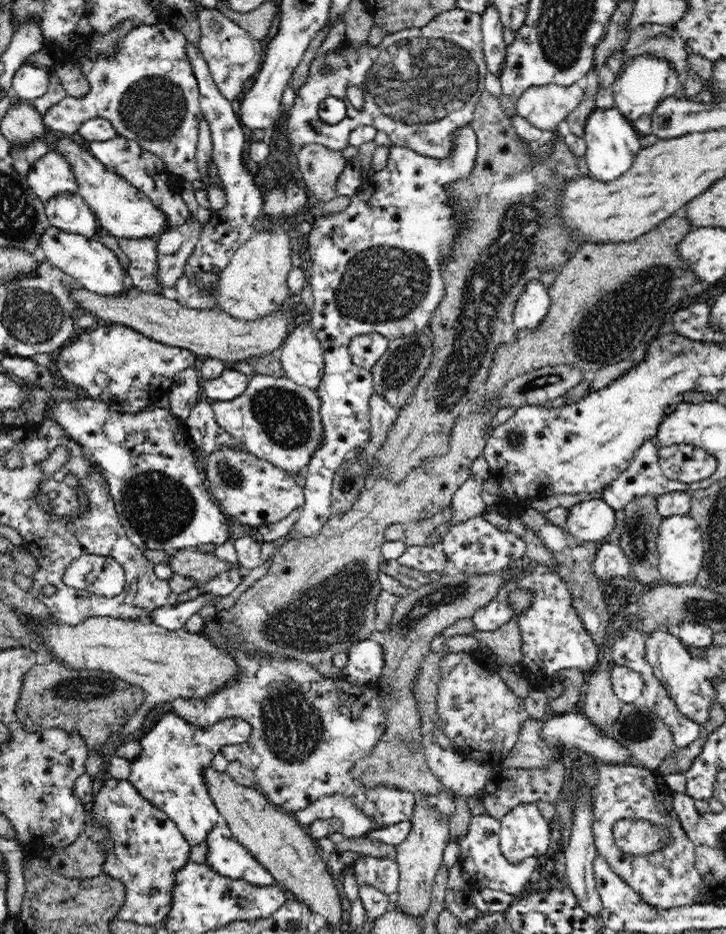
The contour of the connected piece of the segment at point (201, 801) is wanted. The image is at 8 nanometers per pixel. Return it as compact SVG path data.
M170 710L140 739L142 750L132 761L128 781L143 800L150 801L156 809L162 809L174 821L190 846L198 846L213 832L214 826L223 820L205 785L204 770L220 747L244 744L250 734L250 723L238 718L222 720L220 724L210 726L210 730L199 730Z

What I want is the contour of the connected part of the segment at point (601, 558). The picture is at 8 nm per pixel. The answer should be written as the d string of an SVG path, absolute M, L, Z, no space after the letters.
M611 542L596 550L592 570L601 585L616 576L621 576L623 580L631 576L631 565L625 552L620 545L614 546Z

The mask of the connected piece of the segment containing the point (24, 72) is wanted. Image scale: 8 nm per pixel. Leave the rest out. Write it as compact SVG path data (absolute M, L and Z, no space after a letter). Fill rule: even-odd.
M26 63L16 70L16 76L12 80L12 94L18 99L34 101L46 94L48 86L46 70Z

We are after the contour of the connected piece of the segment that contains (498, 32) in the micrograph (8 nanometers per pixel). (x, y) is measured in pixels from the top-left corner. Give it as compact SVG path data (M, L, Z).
M492 5L481 14L481 32L483 33L483 53L488 71L500 78L506 56L506 41L503 38L503 26L498 9Z

